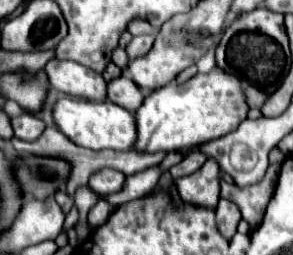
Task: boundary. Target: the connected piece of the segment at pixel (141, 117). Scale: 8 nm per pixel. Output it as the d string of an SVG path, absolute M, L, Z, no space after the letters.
M214 67L210 73L196 73L186 83L172 81L160 89L152 91L134 113L138 137L136 137L136 143L132 149L138 153L158 153L158 151L170 153L170 151L178 151L184 147L200 145L200 143L206 143L206 141L232 133L236 129L236 125L240 125L240 121L246 119L246 113L248 113L248 105L246 105L244 93L240 89L240 81L236 81L236 77L228 77L228 73Z

